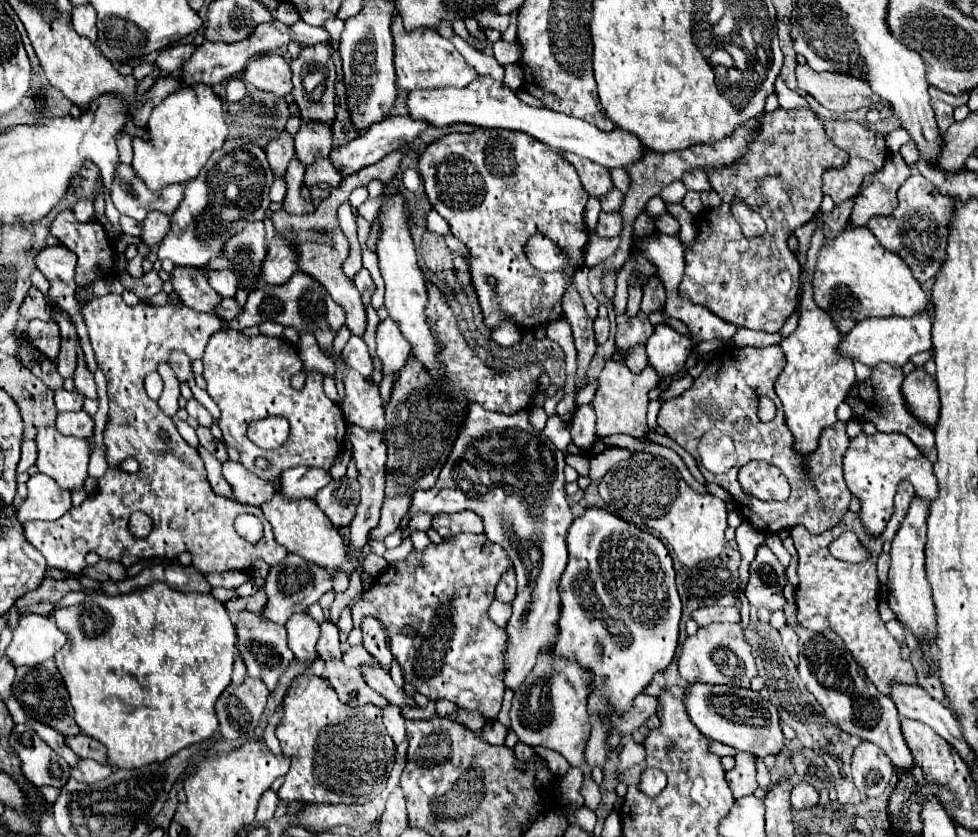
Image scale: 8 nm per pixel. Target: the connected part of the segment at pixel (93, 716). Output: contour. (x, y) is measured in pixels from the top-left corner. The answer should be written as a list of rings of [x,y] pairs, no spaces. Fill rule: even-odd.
[[[153,582],[145,588],[137,588],[133,592],[119,594],[119,596],[107,596],[101,590],[91,590],[91,592],[87,592],[87,596],[81,604],[75,604],[75,606],[69,606],[69,608],[57,608],[53,618],[55,618],[57,626],[69,636],[67,644],[55,654],[55,660],[57,660],[57,668],[63,676],[63,680],[67,684],[71,704],[75,708],[75,722],[79,724],[83,734],[87,734],[87,736],[91,736],[91,738],[95,738],[95,740],[99,740],[101,744],[107,746],[107,756],[109,756],[111,764],[115,764],[119,768],[139,768],[139,766],[147,766],[151,762],[163,762],[171,754],[213,736],[213,732],[217,730],[215,702],[217,702],[219,694],[231,682],[233,662],[235,662],[235,656],[237,656],[233,622],[229,620],[227,610],[223,608],[223,604],[217,598],[213,598],[211,594],[199,594],[199,592],[187,592],[185,594],[185,592],[169,588],[163,582]]]

